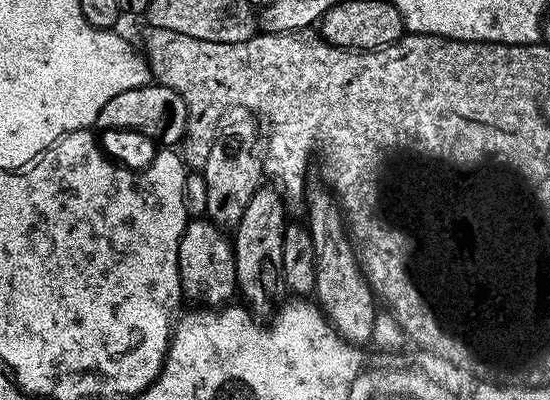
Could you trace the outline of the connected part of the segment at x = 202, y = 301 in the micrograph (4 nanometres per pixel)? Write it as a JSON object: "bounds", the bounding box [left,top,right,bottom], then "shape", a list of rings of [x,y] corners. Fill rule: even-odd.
{"bounds":[178,217,238,308],"shape":[[[205,217],[187,221],[184,232],[180,236],[180,248],[178,249],[178,271],[182,281],[182,293],[187,299],[191,298],[194,304],[202,308],[221,308],[235,297],[238,289],[238,277],[236,276],[236,260],[234,248],[229,237],[224,235],[223,227],[215,226]]]}

